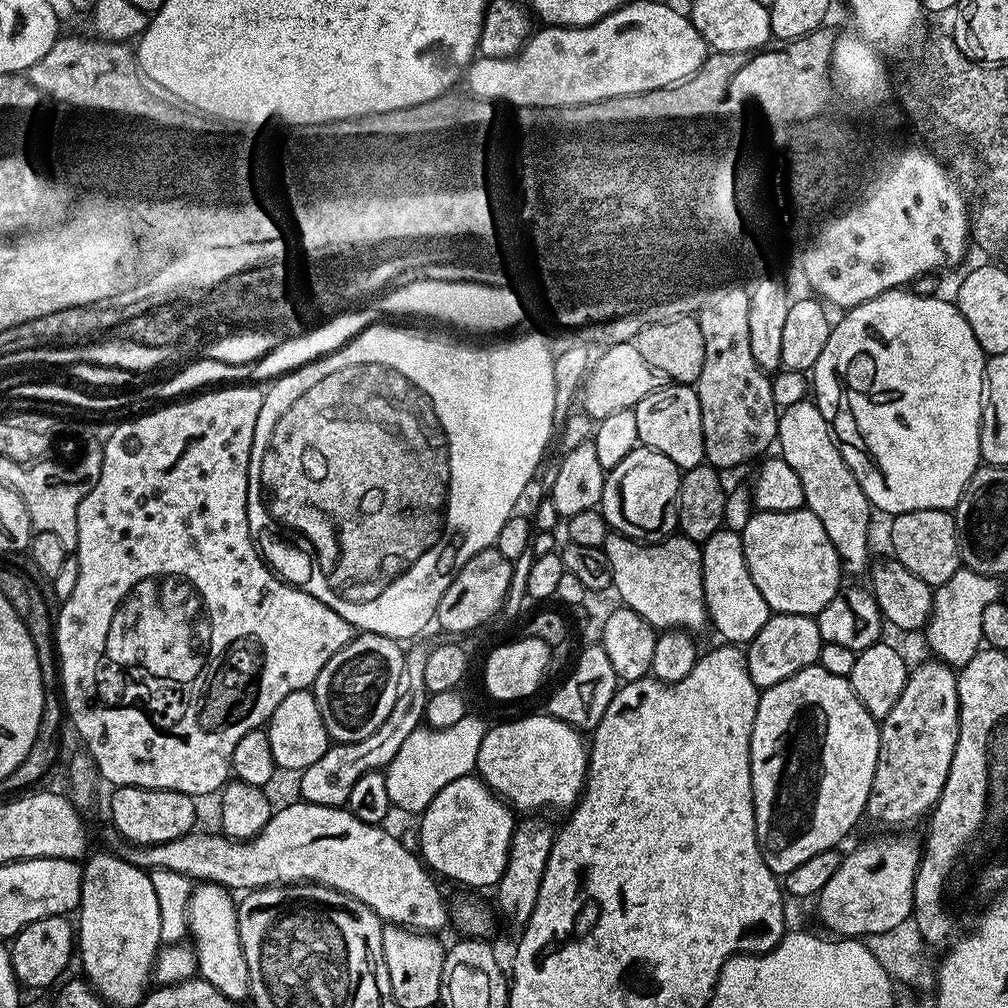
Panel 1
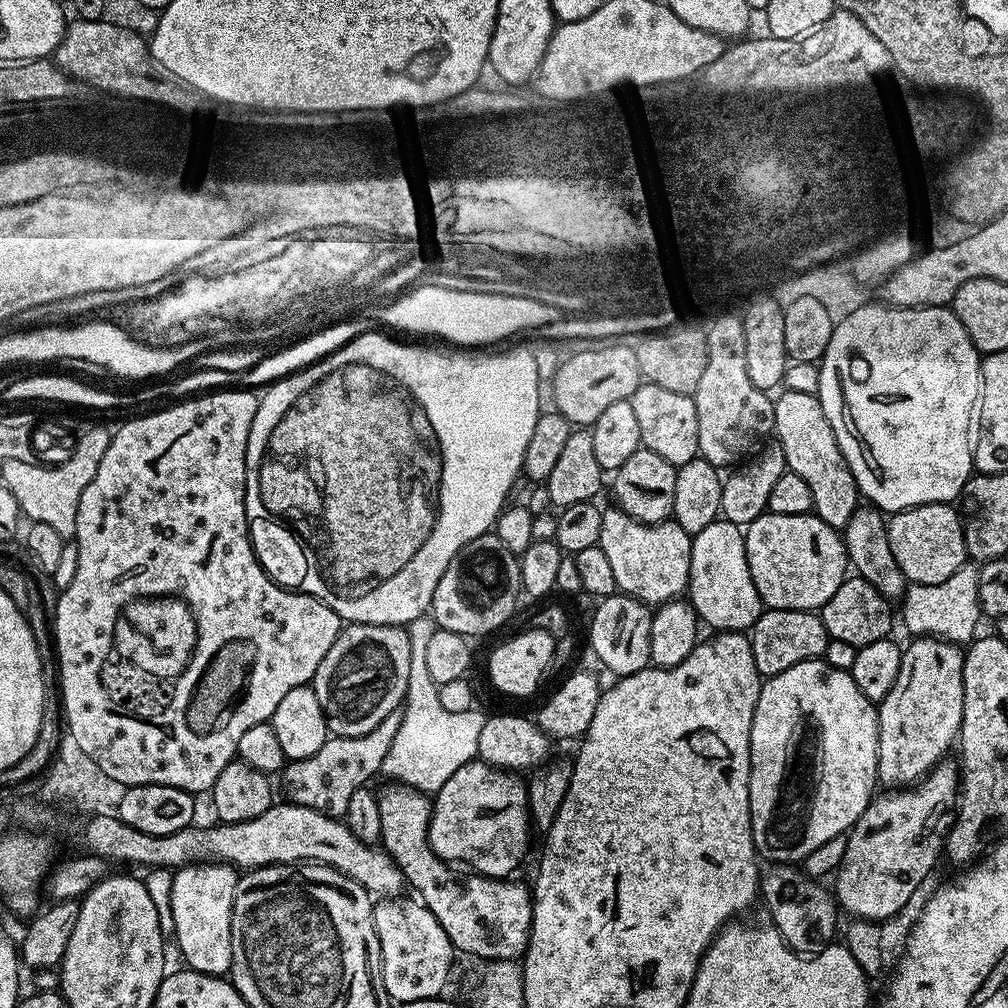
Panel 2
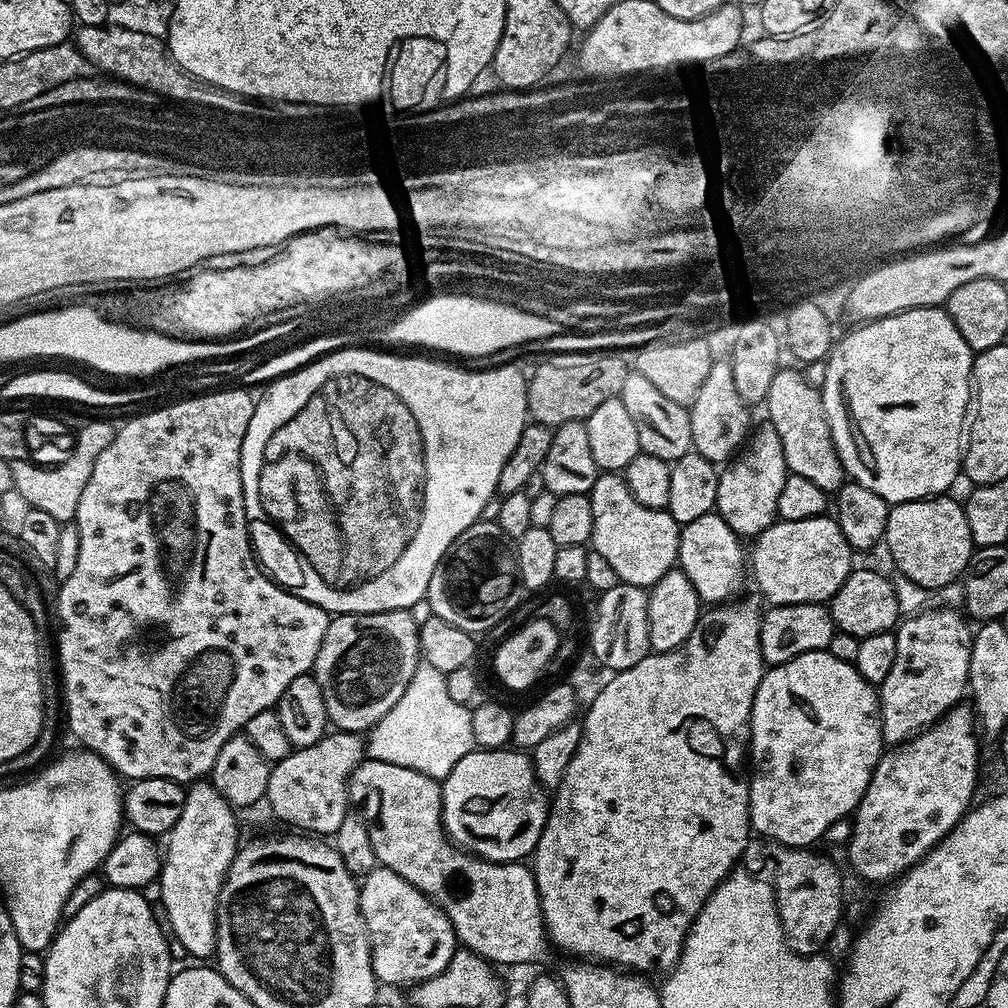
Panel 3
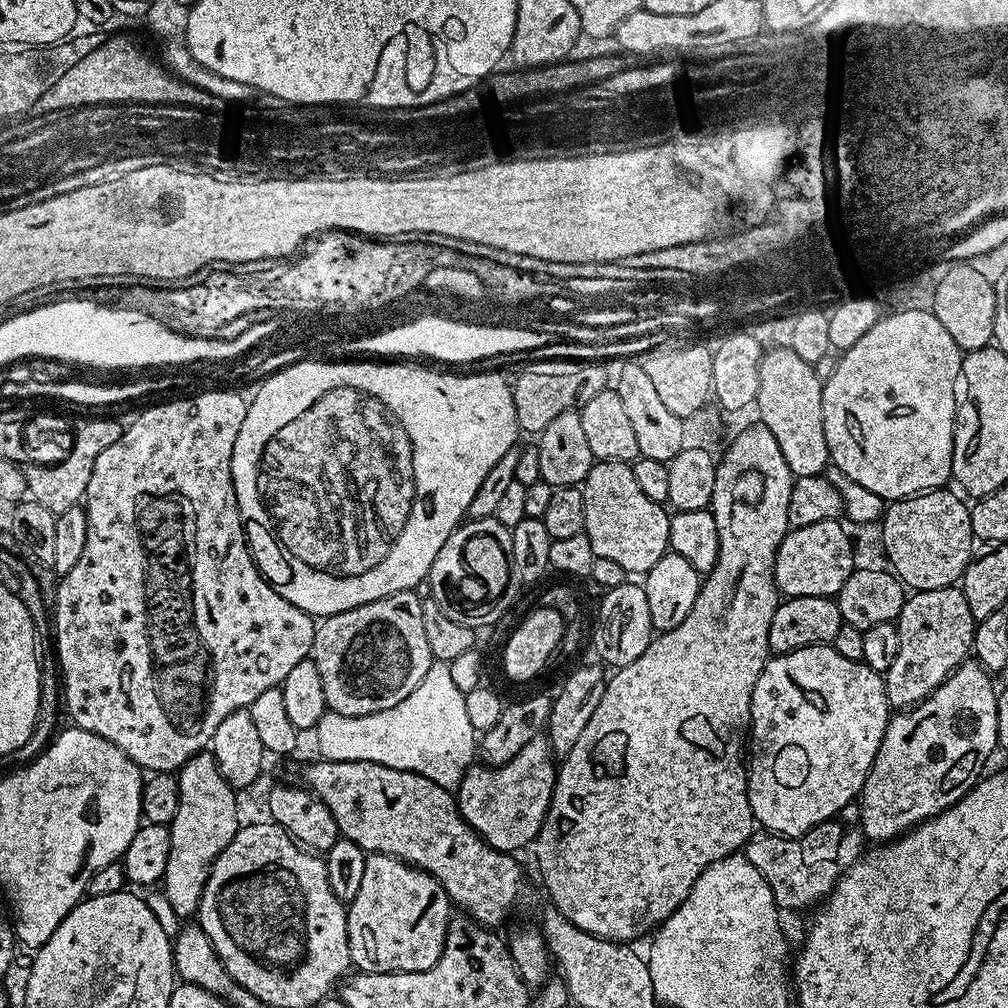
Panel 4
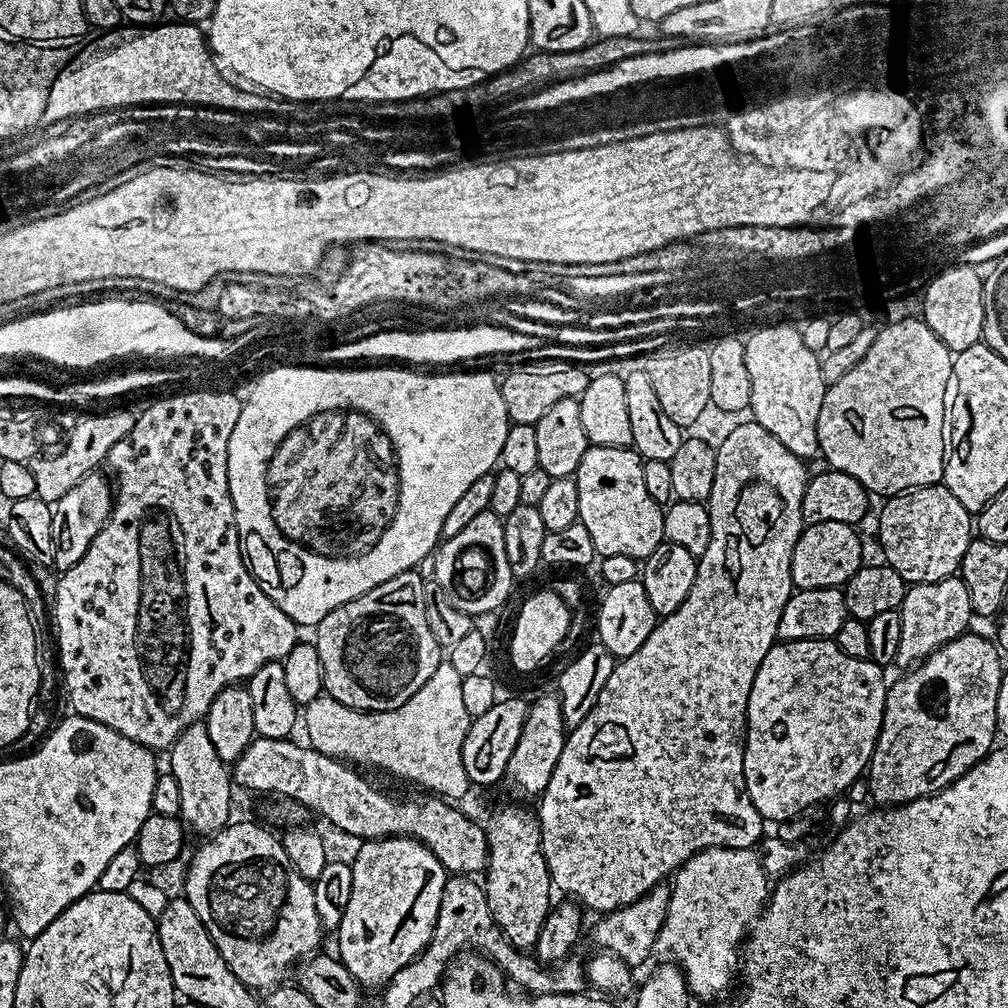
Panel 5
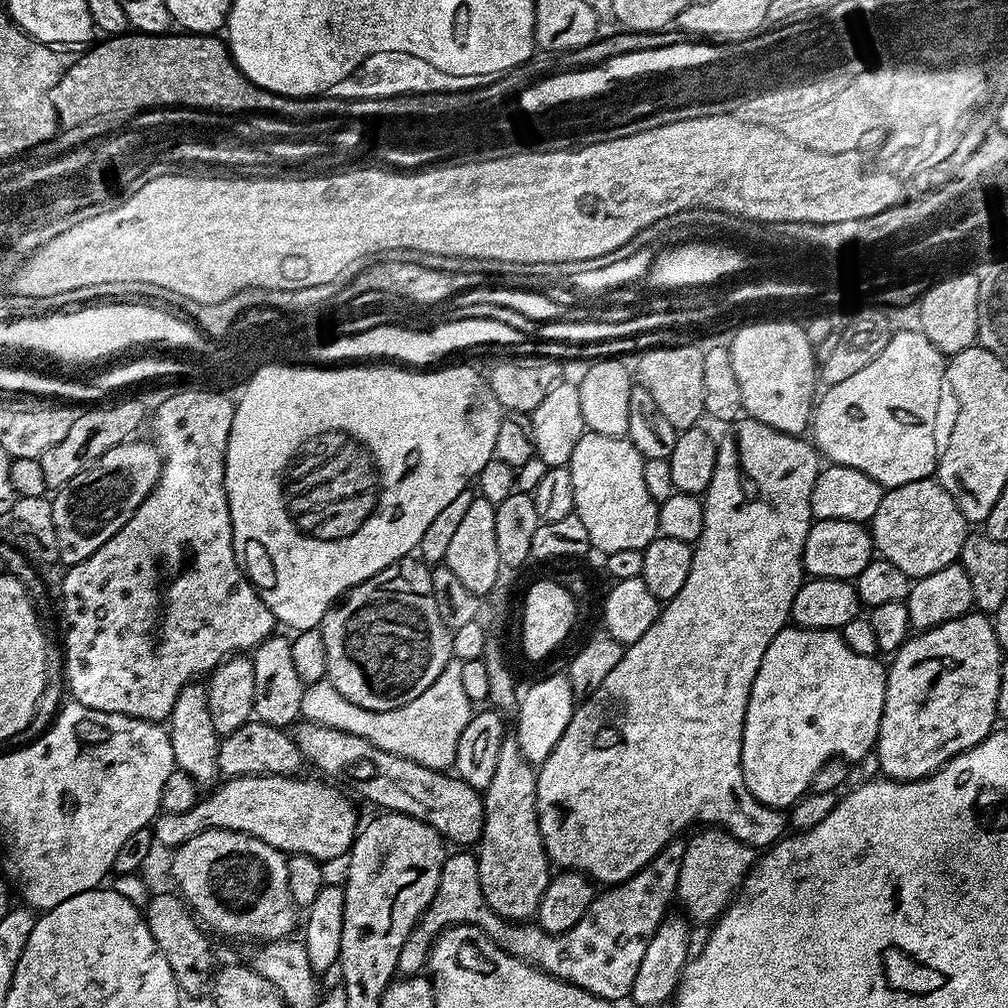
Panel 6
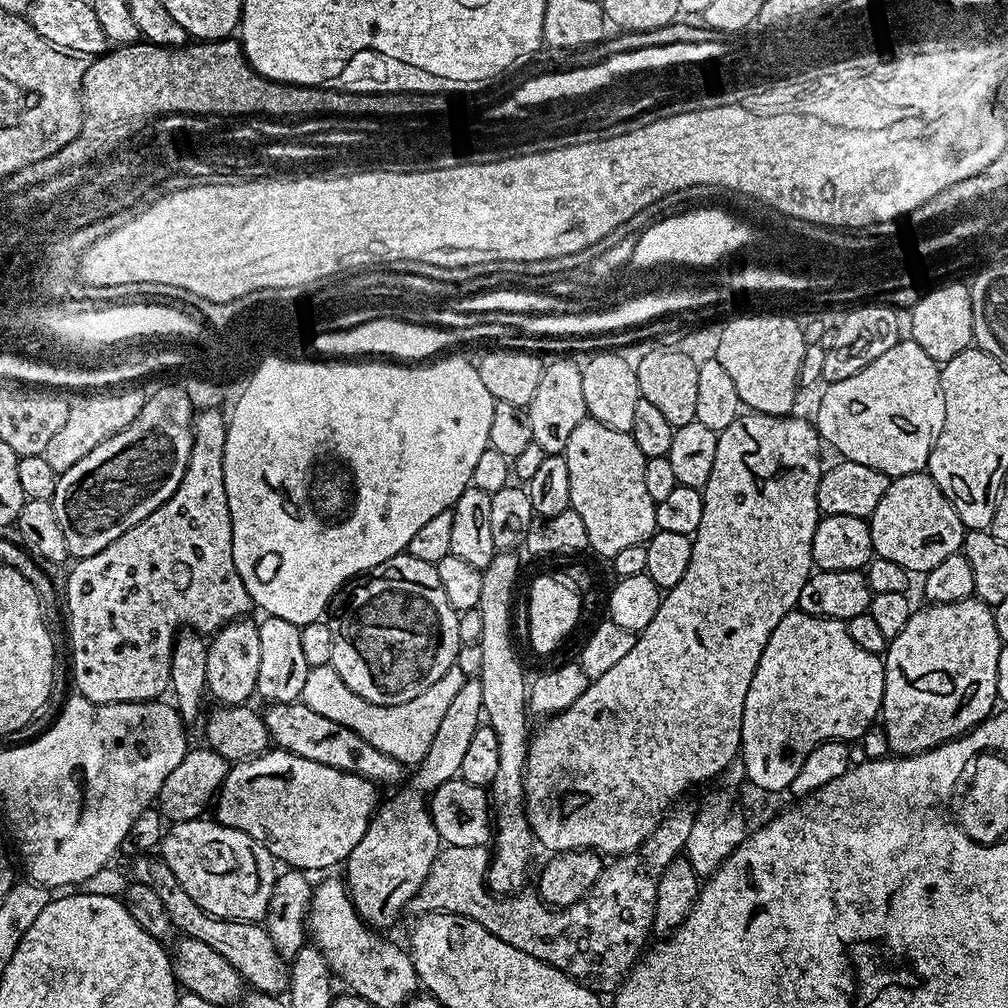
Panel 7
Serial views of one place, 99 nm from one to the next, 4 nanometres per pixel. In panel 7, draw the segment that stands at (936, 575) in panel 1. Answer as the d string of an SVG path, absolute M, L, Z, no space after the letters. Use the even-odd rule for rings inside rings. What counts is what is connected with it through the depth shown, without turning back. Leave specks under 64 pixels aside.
M927 471L895 477L889 483L882 502L872 511L868 520L872 550L876 556L898 562L910 574L923 574L934 570L938 562L961 551L966 531L958 510L938 490L934 478Z

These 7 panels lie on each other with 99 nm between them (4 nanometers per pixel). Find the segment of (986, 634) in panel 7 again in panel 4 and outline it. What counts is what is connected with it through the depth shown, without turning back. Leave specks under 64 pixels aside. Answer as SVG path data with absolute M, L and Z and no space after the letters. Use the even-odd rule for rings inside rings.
M969 658L963 664L959 664L947 678L942 682L942 686L938 686L938 690L934 690L926 697L921 704L913 704L907 710L897 711L895 714L889 715L888 725L886 726L886 734L882 734L882 742L878 746L878 754L874 754L874 762L870 766L870 774L866 774L866 782L862 786L858 797L860 806L860 818L858 827L872 839L872 842L887 842L896 839L898 836L904 835L916 825L921 824L923 820L931 820L932 817L942 814L950 806L954 806L967 792L969 792L976 781L981 779L984 767L988 764L988 759L992 756L992 751L997 751L998 745L998 714L996 713L996 697L998 695L997 685L992 685L993 677L987 670L980 665L975 659Z

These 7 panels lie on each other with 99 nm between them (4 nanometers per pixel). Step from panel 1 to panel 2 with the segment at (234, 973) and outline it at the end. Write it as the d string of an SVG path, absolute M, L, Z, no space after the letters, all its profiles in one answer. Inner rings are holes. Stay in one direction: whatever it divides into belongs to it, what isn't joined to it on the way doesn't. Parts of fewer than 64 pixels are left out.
M186 864L172 872L170 910L174 914L174 939L193 972L224 976L232 970L232 907L238 891L238 872L231 864Z

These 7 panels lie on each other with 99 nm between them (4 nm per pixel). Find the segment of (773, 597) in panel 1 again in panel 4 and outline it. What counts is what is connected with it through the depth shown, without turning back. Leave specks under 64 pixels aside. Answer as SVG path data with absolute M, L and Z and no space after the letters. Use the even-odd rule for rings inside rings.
M827 520L826 522L814 522L814 526L802 526L788 531L778 546L774 574L776 575L776 587L785 597L789 596L831 596L835 597L842 590L846 578L854 570L854 558L852 557L852 538L849 529L843 528L840 520Z

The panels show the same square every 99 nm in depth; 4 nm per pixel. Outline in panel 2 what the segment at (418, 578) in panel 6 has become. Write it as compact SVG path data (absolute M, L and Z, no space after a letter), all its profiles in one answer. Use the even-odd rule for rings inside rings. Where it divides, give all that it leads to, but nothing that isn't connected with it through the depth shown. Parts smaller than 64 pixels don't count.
M349 623L347 626L341 627L338 638L334 642L334 646L330 646L330 650L326 654L326 658L322 658L322 662L318 666L316 676L312 680L311 687L318 694L318 702L322 706L322 710L328 719L328 731L334 736L361 736L370 730L374 730L378 726L378 722L382 722L382 718L386 718L391 712L397 711L403 705L408 694L408 679L412 673L412 659L410 658L410 638L408 632L403 627L394 624L354 624Z

